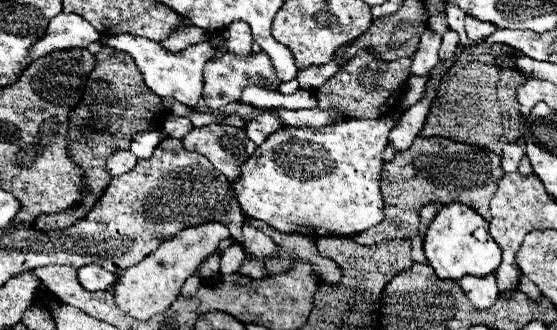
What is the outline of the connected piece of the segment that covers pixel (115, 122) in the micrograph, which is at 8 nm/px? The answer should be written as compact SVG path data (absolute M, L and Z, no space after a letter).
M104 46L96 56L96 64L94 64L94 70L90 72L82 102L78 104L78 108L72 110L72 118L76 120L76 126L78 126L78 120L94 120L94 124L98 124L98 132L94 132L94 136L78 136L78 130L68 132L68 146L66 146L70 152L70 158L80 166L82 174L84 174L82 186L86 188L88 196L84 196L76 206L72 206L68 210L62 210L58 214L38 216L34 226L38 226L40 230L62 228L62 226L66 228L66 226L74 224L74 220L80 220L106 190L110 174L106 172L104 162L114 152L128 150L132 136L136 132L162 128L164 116L166 116L166 108L162 104L162 98L144 86L142 74L136 68L134 58L128 52L120 52L116 48Z

